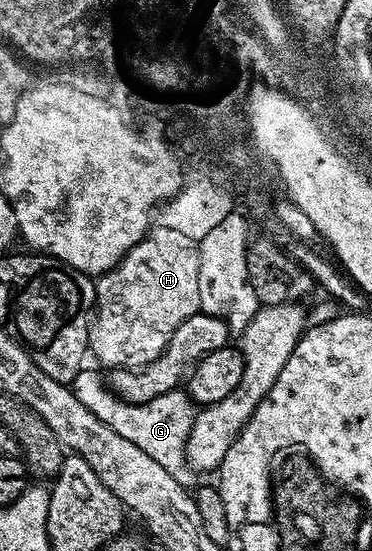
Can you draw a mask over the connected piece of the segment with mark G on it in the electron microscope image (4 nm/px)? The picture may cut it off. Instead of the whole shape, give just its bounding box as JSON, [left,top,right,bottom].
[71,368,197,487]

